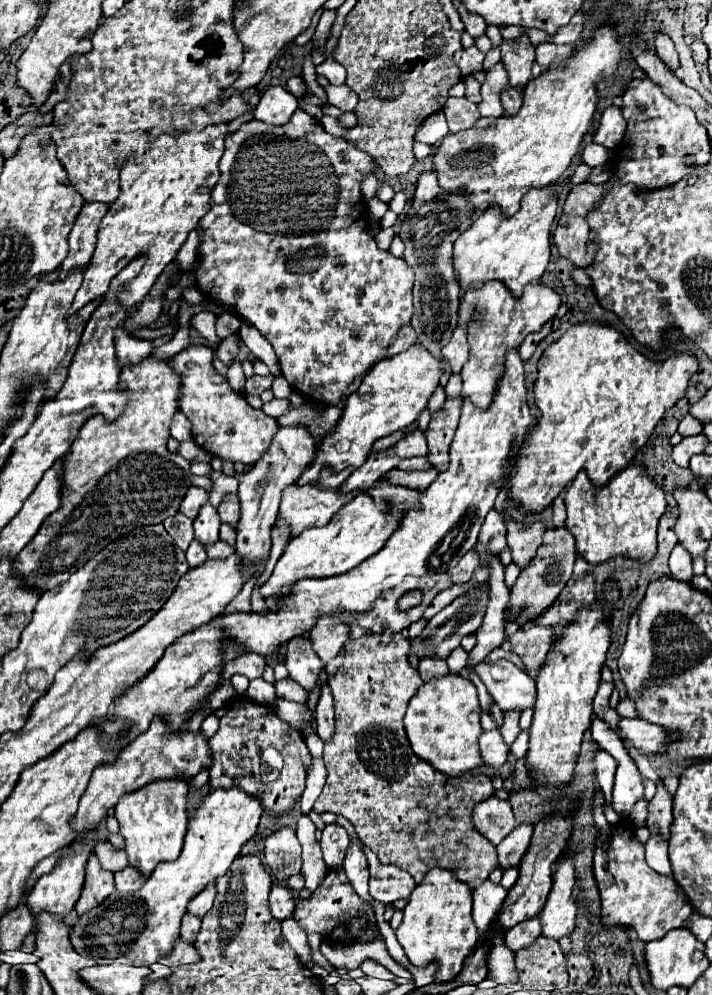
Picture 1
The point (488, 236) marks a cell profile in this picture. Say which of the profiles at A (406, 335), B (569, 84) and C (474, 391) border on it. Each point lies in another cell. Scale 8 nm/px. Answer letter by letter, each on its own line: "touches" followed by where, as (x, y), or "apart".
A: apart
B: touches (520, 201)
C: touches (503, 285)

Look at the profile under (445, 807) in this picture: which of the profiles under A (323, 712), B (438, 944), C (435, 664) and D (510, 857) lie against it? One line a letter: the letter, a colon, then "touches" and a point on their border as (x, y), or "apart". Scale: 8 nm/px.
A: touches (334, 711)
B: touches (449, 871)
C: touches (419, 675)
D: touches (497, 855)

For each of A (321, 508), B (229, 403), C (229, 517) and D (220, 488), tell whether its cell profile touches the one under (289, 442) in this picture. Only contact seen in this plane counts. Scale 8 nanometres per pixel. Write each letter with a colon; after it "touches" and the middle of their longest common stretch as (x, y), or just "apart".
A: touches (281, 498)
B: touches (266, 449)
C: touches (240, 509)
D: touches (238, 483)

